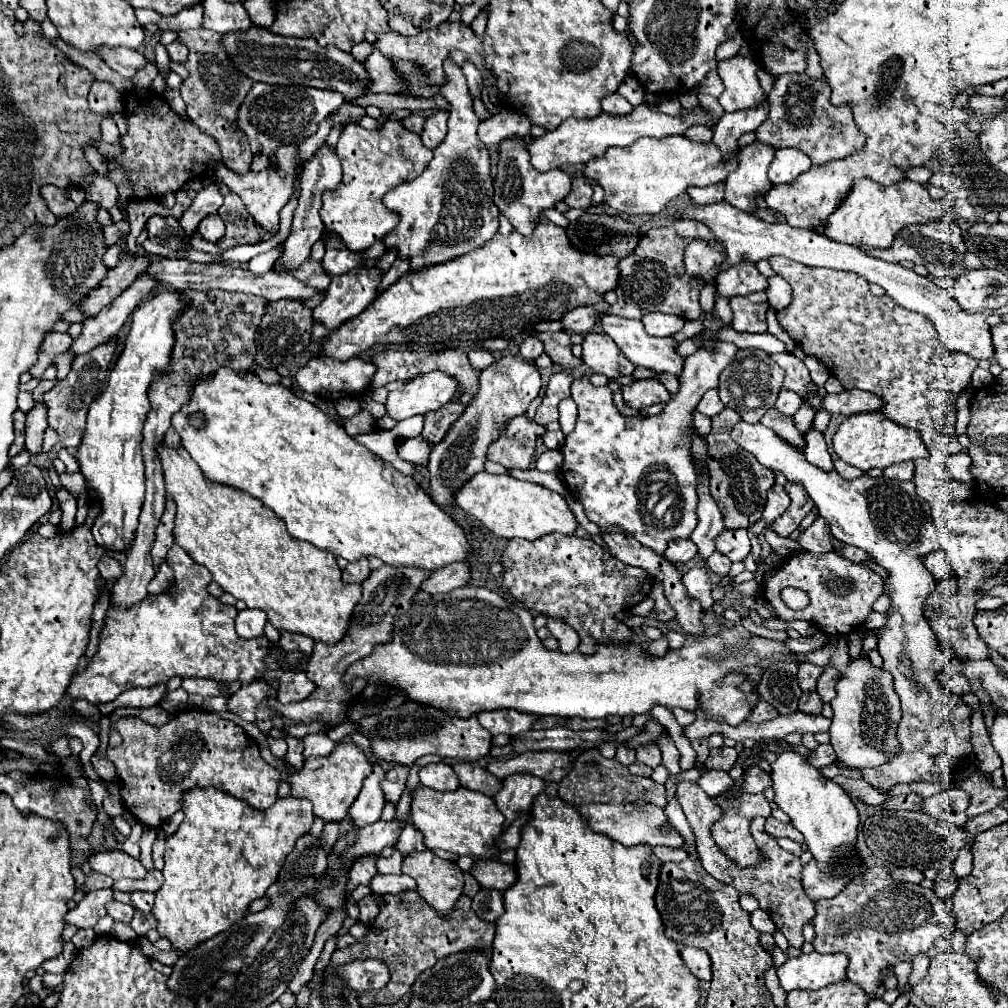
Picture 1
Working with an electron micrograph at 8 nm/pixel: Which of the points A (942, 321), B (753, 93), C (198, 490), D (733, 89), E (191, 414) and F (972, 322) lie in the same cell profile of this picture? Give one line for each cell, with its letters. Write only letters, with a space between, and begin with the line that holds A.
A F
B D
C
E

